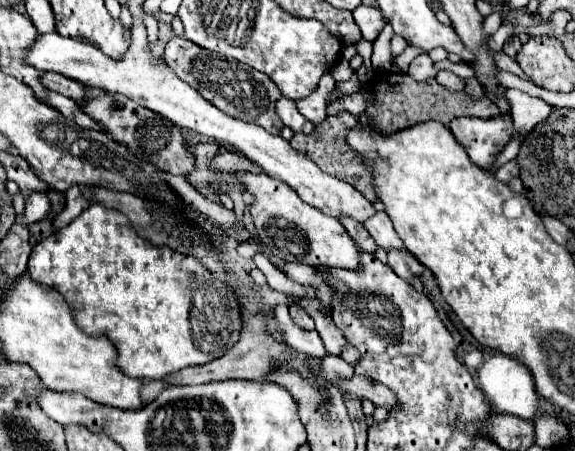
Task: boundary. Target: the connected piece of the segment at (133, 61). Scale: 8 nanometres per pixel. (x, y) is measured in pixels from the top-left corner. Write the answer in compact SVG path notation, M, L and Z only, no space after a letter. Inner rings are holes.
M133 18L131 44L121 59L111 59L103 55L103 51L99 51L99 47L95 47L93 43L83 43L77 39L61 37L59 33L47 33L47 35L41 35L35 41L35 45L27 51L25 61L39 71L55 71L71 79L77 79L87 87L99 87L109 93L127 95L137 105L157 111L159 115L173 121L177 127L191 129L205 137L231 145L235 151L243 153L253 163L257 163L267 175L279 181L285 181L305 203L309 203L311 207L319 209L325 215L331 215L335 219L351 217L359 223L365 223L371 215L375 215L373 205L357 189L353 189L345 181L335 179L333 175L323 173L311 159L307 159L307 155L301 155L299 151L295 151L289 145L289 141L285 141L279 135L267 133L263 127L255 123L245 123L241 119L233 119L225 115L223 111L217 111L217 107L213 107L207 99L203 99L193 87L183 83L167 67L163 59L157 59L149 51L147 31L142 18Z

